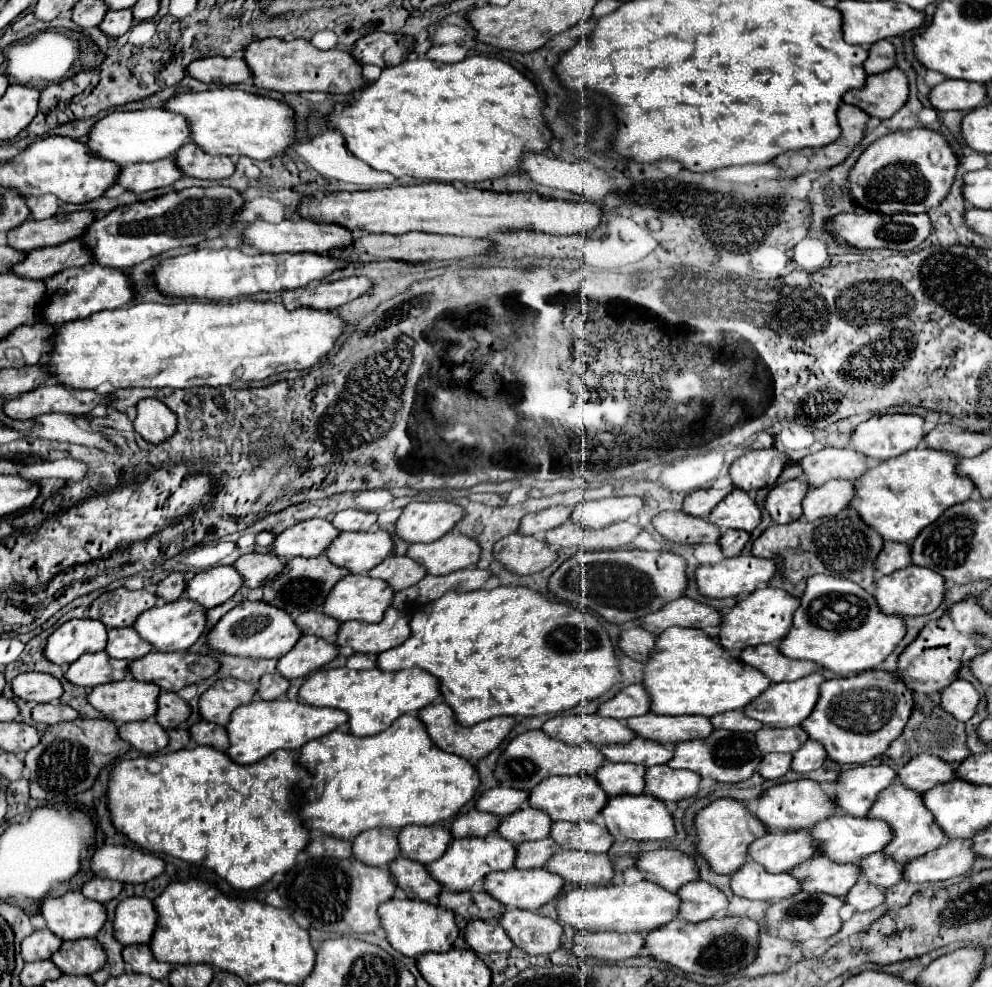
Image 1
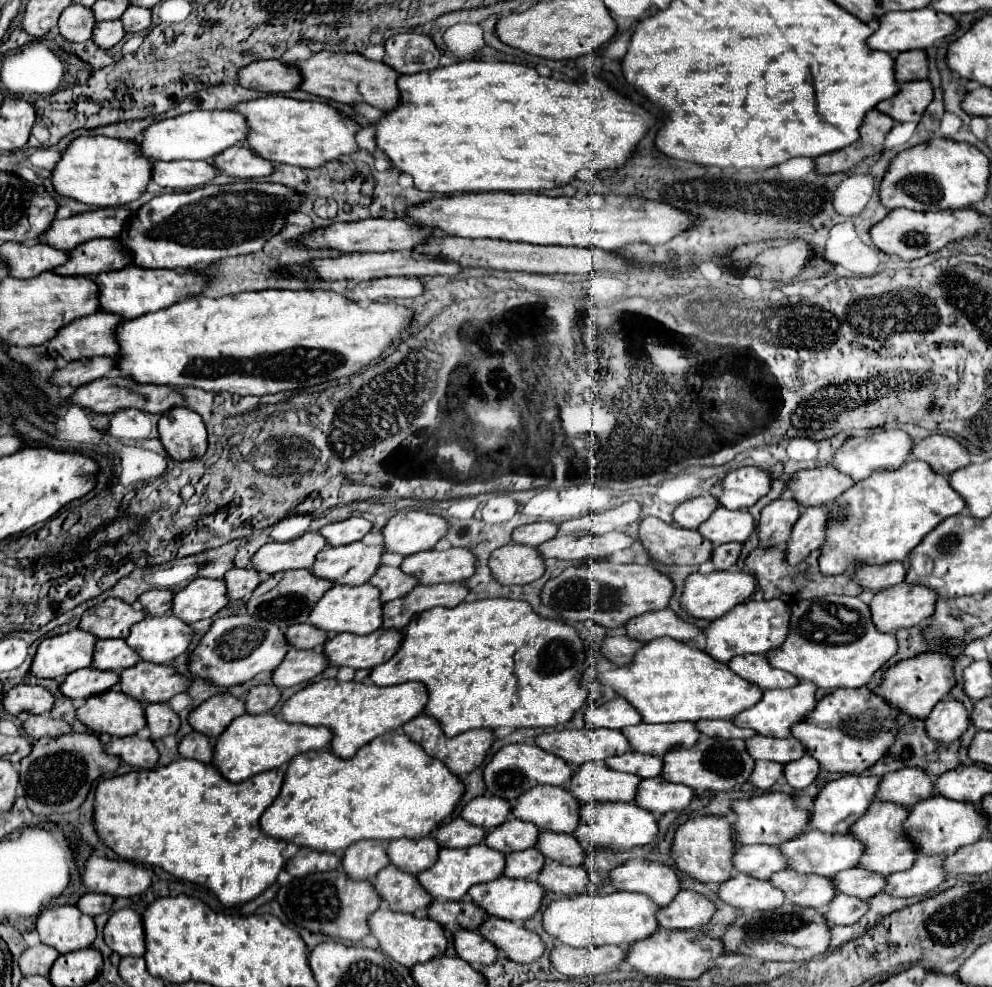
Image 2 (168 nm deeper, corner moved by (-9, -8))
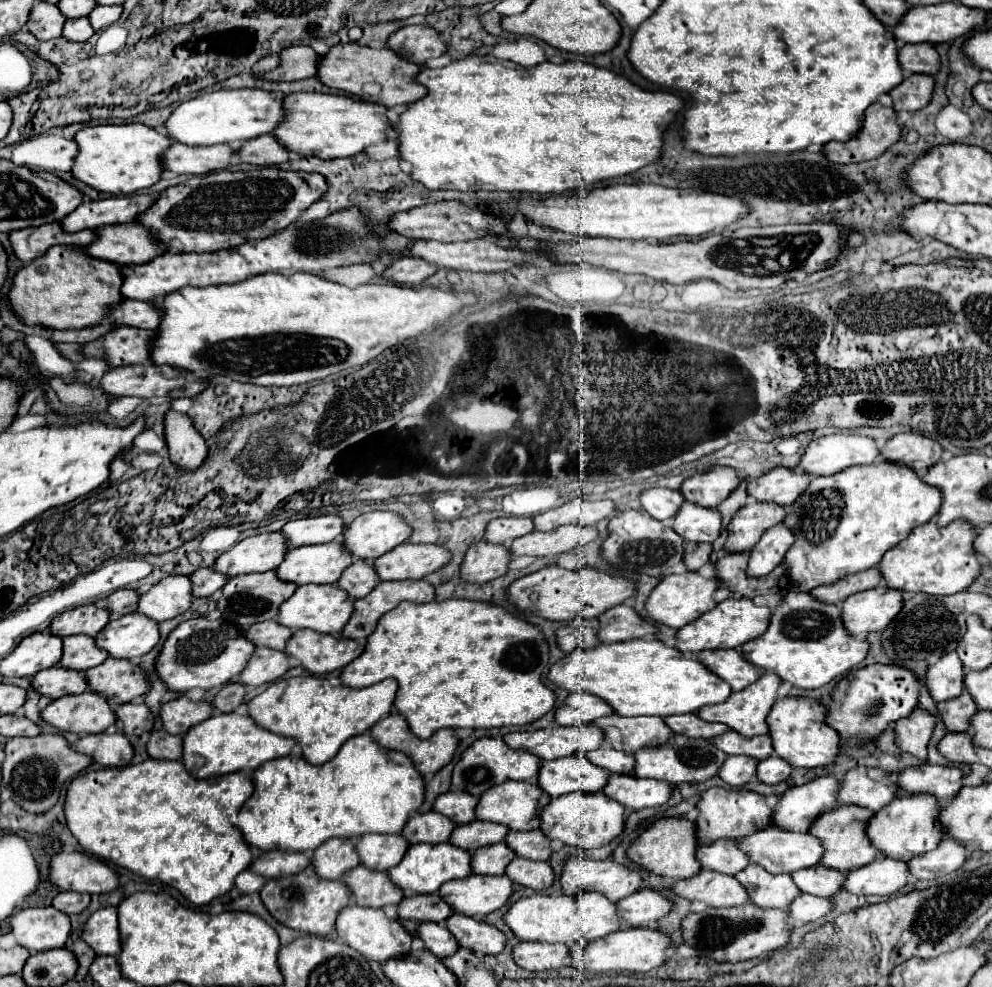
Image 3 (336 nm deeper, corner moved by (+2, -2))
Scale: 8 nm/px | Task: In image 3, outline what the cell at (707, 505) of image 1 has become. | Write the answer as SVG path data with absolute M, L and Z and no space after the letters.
M657 486L645 488L639 500L641 500L643 510L661 522L669 522L677 514L681 504L685 502L681 492L675 492L669 488L657 488Z

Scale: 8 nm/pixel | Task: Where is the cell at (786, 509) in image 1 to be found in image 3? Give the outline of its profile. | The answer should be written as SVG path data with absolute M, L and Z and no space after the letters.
M749 502L739 508L733 520L727 524L727 542L723 544L725 554L749 552L761 534L785 518L785 510L767 502Z

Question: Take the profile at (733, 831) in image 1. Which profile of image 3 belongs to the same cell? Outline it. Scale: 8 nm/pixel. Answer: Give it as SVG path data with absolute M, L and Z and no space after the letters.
M661 818L631 842L631 846L627 850L627 858L631 862L635 862L637 866L641 866L657 876L669 878L669 880L691 878L701 870L701 866L695 858L697 848L699 846L697 846L697 838L695 838L695 824L691 820Z

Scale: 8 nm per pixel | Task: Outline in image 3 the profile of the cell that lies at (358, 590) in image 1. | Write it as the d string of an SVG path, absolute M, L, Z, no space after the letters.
M303 584L303 586L297 586L295 594L291 594L291 598L283 602L283 606L279 606L277 622L291 630L311 628L321 634L337 636L343 630L343 626L349 622L353 614L353 604L355 600L351 600L347 592L335 584Z

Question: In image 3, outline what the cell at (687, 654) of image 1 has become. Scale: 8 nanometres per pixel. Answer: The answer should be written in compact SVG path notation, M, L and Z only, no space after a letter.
M639 638L639 640L627 640L627 642L599 644L595 648L577 648L571 654L565 654L561 660L557 660L549 668L547 678L569 692L599 696L619 716L641 716L643 712L647 712L651 716L665 718L671 715L687 714L687 712L697 712L707 704L725 702L731 694L731 686L727 686L727 682L717 678L703 664L699 664L699 660L685 658L679 650L665 646L657 638Z

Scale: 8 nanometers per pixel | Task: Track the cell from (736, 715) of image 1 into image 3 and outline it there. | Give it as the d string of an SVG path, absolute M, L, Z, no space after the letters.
M679 714L667 716L665 724L671 728L673 734L687 734L689 738L715 738L715 734L723 734L729 728L723 724L711 724L697 718L697 714Z

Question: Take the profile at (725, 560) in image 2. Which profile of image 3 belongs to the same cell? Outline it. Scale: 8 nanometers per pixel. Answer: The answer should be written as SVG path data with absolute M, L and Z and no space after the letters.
M687 542L683 562L685 562L689 572L697 572L703 564L709 562L709 554L711 554L711 544L707 544L707 542L703 542L703 544Z

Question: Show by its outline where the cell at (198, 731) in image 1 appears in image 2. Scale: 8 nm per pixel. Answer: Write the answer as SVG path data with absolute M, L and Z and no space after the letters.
M190 732L180 742L178 752L184 758L194 758L194 760L200 760L200 762L212 762L212 758L214 758L214 740L210 740L208 736L202 736L200 732Z

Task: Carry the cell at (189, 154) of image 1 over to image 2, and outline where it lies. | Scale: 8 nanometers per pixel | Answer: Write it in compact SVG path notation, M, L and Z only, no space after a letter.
M242 144L226 148L218 156L214 156L212 164L216 166L218 172L222 172L226 176L232 176L232 178L240 178L240 180L268 176L274 168L270 162L262 160L258 154L244 148Z

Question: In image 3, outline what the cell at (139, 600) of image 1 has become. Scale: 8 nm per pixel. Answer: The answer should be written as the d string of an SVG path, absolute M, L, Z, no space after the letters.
M85 604L55 616L49 626L49 632L61 638L71 634L83 634L83 632L89 632L87 636L95 636L107 622L109 622L109 614L105 608L99 608L95 604Z

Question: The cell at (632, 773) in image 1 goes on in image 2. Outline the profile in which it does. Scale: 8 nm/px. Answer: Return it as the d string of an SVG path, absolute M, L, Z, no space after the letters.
M586 762L574 774L568 790L584 800L584 802L618 802L634 800L634 792L638 792L640 776L614 772L604 764Z

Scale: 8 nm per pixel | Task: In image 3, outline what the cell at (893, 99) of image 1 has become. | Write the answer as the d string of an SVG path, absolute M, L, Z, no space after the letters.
M909 74L897 88L893 88L889 94L893 98L893 108L897 112L901 110L921 110L931 102L935 78L929 74Z

